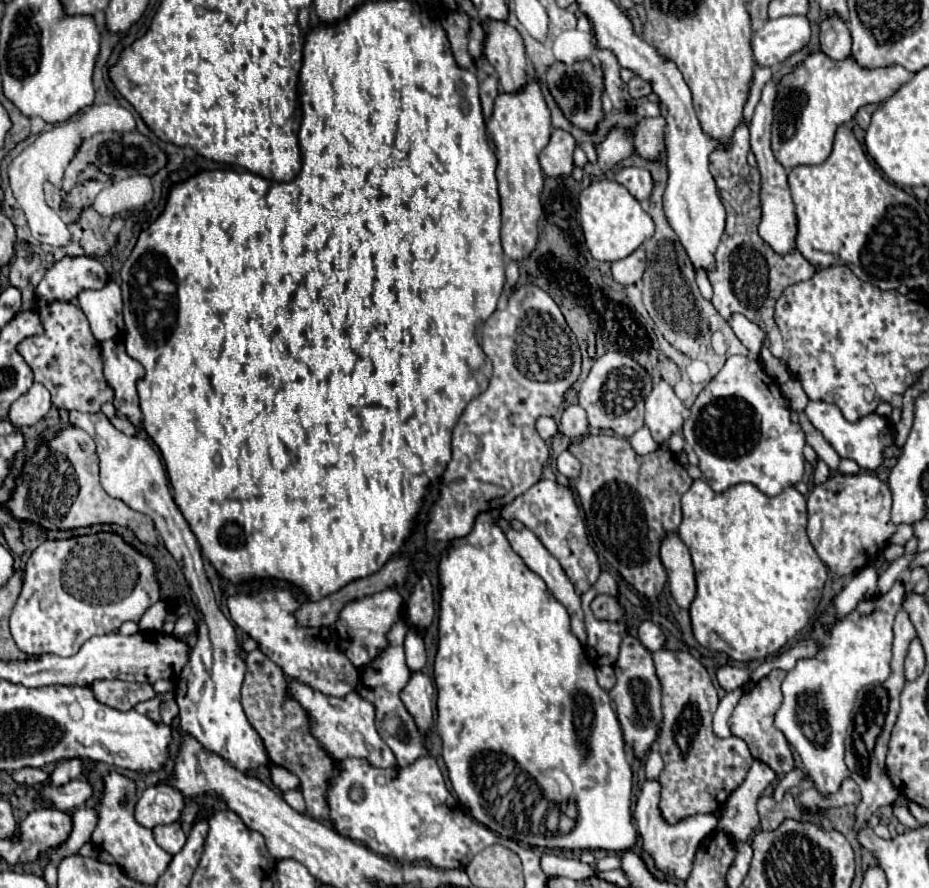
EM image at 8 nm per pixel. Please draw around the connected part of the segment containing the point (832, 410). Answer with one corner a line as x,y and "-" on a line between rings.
809,401
805,407
805,415
813,423
817,431
825,437
825,441
839,453
843,459
853,459
861,469
873,471
883,461
883,449
893,443
893,427
885,417
879,417
877,413
871,413
855,423
849,423
837,405
827,401

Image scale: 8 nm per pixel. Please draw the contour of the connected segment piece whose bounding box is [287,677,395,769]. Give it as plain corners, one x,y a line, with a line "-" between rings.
287,677
287,683
291,689
291,695
303,705
303,709
309,715
311,733
321,741
321,745
333,759
343,761
349,757
361,757
379,769
395,767
393,751
385,745
385,741
379,737
379,733
375,729
375,713
373,713
373,705
369,705
369,701
357,697
355,691
341,699
325,697
323,693
309,689
309,685
301,685
299,681
293,681
293,677

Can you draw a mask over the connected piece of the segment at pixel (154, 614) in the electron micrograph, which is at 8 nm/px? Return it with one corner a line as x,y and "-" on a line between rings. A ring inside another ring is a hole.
157,601
157,603
151,605
151,607
145,611
145,615
141,617
139,629
141,629
141,631
161,631
167,613
169,613
167,601

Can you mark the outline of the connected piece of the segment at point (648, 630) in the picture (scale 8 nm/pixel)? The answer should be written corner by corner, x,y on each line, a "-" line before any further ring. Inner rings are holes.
643,621
639,625
639,641
649,649
649,651
659,651
665,643
665,635
661,633
661,629
651,623
651,621

